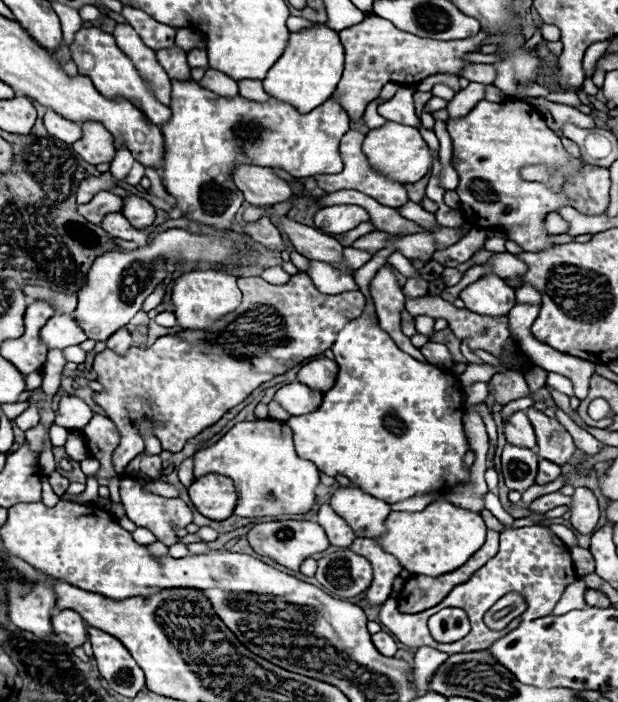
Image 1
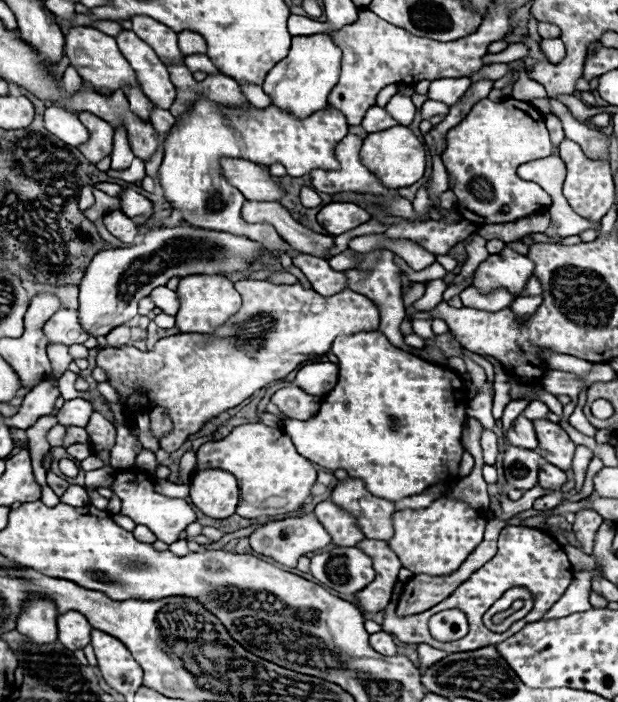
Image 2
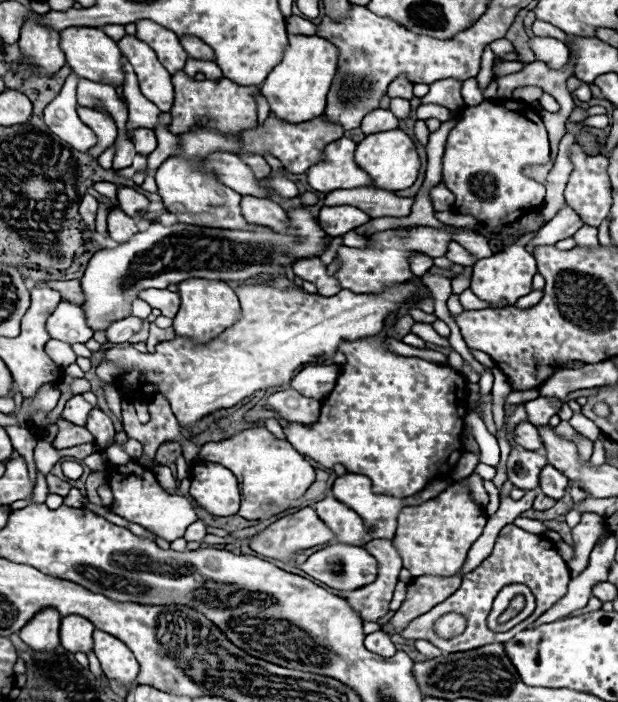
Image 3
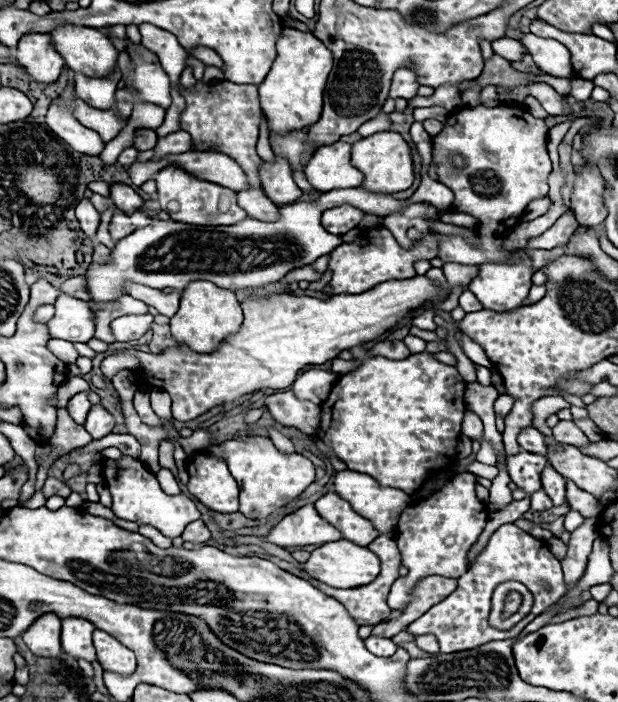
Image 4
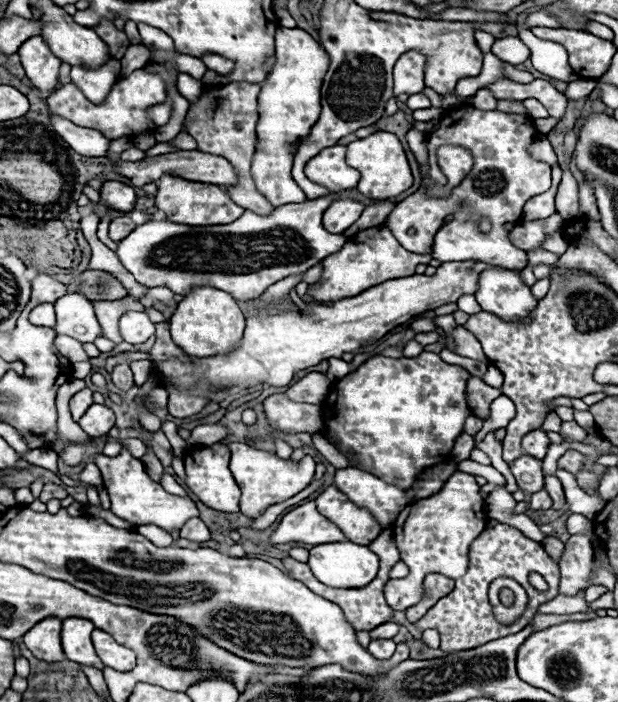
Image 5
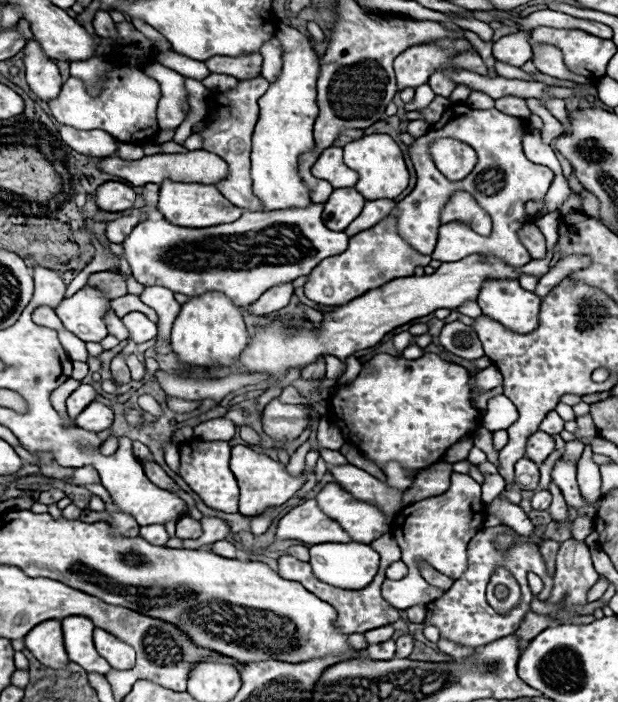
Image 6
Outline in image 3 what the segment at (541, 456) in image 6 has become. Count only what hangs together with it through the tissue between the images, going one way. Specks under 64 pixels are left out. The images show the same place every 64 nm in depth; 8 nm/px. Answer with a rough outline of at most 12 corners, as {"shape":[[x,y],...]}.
{"shape":[[524,422],[514,430],[514,442],[524,450],[544,448],[538,428]]}

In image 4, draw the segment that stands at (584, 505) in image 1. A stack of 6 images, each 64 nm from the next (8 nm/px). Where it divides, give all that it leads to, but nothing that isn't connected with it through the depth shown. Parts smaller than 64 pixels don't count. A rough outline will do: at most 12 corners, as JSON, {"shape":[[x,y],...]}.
{"shape":[[586,518],[572,532],[562,560],[566,586],[588,566],[592,542],[600,536],[598,518]]}

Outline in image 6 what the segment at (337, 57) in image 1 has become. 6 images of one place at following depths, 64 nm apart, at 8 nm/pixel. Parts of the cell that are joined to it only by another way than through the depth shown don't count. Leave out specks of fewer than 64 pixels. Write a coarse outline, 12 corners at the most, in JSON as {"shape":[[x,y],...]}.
{"shape":[[280,24],[280,78],[260,98],[252,190],[264,210],[310,206],[320,60]]}

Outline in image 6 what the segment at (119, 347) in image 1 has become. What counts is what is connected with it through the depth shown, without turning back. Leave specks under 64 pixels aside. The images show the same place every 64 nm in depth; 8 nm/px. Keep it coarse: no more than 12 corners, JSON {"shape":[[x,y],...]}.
{"shape":[[142,312],[122,318],[134,342],[156,336],[156,324]]}

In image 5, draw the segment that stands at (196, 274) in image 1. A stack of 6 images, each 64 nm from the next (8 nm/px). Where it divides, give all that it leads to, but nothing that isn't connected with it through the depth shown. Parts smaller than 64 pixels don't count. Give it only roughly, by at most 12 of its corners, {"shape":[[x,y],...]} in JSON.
{"shape":[[192,290],[170,318],[186,356],[232,352],[244,336],[238,302]]}

